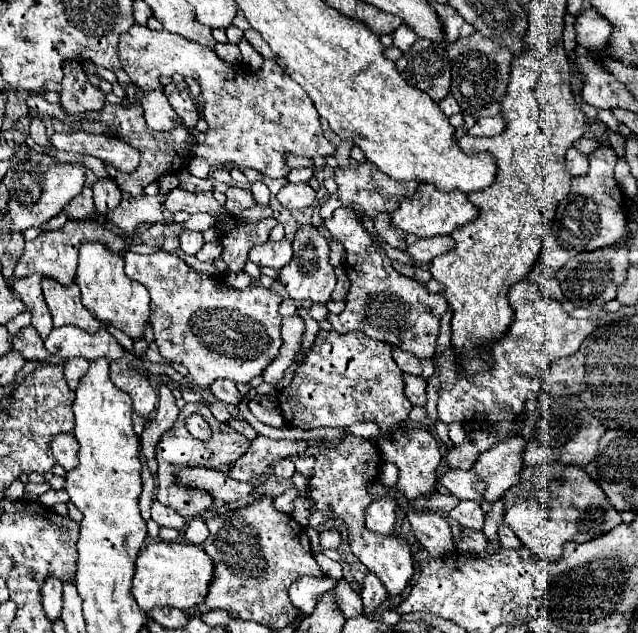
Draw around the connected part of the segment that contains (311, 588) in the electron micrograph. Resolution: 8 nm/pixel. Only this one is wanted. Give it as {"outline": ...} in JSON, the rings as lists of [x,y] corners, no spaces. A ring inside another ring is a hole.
{"outline":[[[303,576],[297,582],[293,582],[293,586],[289,588],[289,598],[291,604],[299,608],[299,616],[303,614],[311,614],[321,598],[321,594],[329,592],[335,588],[335,580],[325,576],[325,578],[311,578],[311,576]]]}

